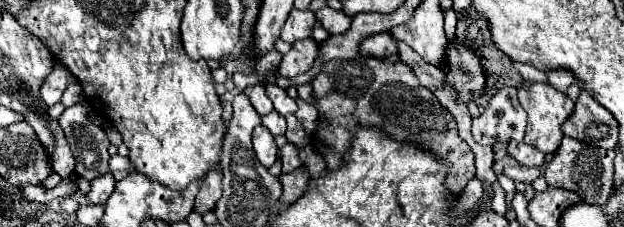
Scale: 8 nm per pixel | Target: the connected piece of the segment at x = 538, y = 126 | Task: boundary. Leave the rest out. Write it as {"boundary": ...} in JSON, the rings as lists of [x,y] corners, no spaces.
{"boundary":[[[524,79],[522,85],[518,87],[518,101],[524,107],[524,111],[528,113],[528,125],[526,125],[524,141],[530,145],[536,145],[544,153],[554,153],[560,145],[560,139],[562,139],[560,127],[574,109],[572,99],[566,93],[554,89],[550,83],[536,83],[536,81]]]}

